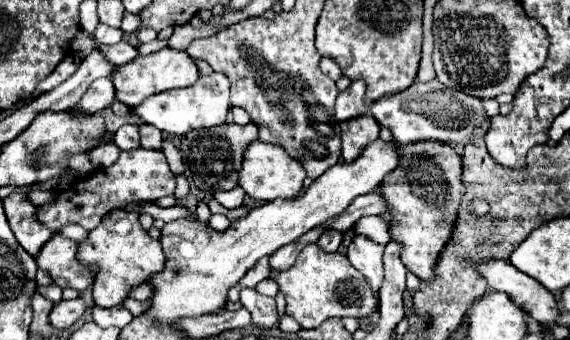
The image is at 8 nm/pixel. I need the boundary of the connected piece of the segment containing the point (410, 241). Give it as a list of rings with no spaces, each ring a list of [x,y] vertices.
[[[408,144],[398,150],[402,158],[412,162],[398,164],[398,170],[386,176],[380,188],[390,204],[388,212],[394,218],[394,224],[390,224],[390,234],[394,240],[404,244],[400,260],[406,270],[422,282],[430,282],[434,280],[434,264],[456,228],[458,208],[464,196],[462,156],[444,144]]]

